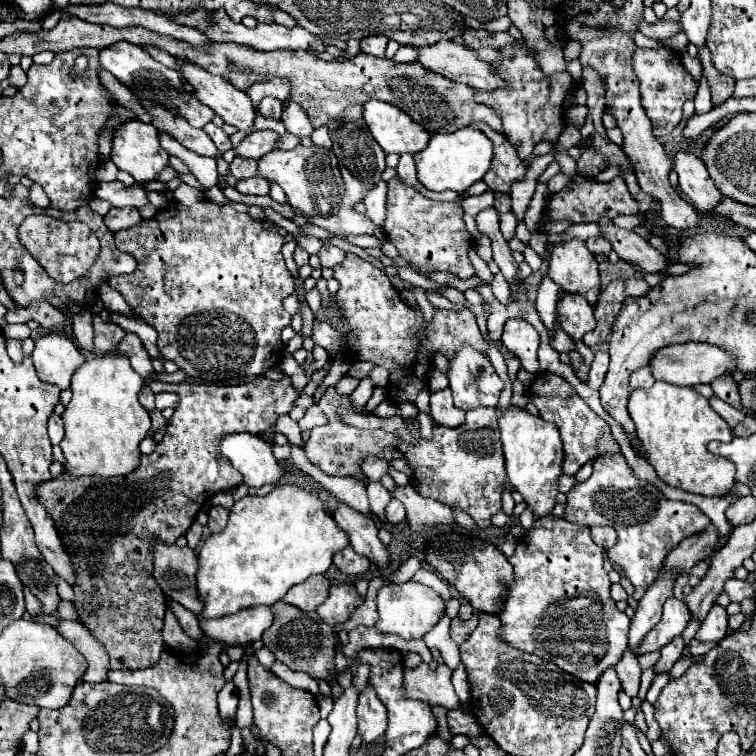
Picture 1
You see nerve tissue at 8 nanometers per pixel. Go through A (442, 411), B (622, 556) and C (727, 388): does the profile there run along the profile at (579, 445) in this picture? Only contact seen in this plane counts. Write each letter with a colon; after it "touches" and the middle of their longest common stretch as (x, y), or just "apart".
A: apart
B: touches (606, 455)
C: apart

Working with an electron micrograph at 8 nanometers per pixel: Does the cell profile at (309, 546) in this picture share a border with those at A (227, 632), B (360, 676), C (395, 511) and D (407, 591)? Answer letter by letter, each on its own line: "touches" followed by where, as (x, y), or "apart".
A: touches (234, 612)
B: apart
C: apart
D: apart

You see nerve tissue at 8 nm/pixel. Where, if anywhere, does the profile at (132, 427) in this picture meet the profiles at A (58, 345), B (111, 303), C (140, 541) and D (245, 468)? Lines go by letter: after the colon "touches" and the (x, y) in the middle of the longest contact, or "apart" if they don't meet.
A: touches (76, 369)
B: apart
C: touches (104, 476)
D: apart

